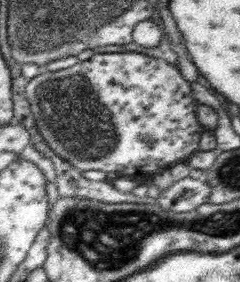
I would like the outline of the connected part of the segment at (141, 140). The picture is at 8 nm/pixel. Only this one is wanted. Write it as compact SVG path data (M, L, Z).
M141 52L96 53L64 71L38 74L27 83L24 95L48 147L70 166L82 171L96 169L142 182L198 152L204 133L196 116L198 102L191 95L190 83L167 60Z

